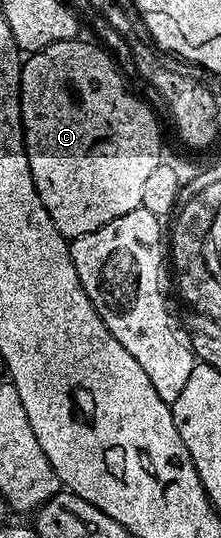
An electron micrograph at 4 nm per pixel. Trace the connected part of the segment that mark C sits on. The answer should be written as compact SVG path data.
M76 39L53 43L41 51L30 54L22 62L19 71L19 106L23 112L23 138L27 148L29 171L33 175L33 183L37 187L39 198L47 215L51 217L62 237L68 239L89 235L93 231L97 231L97 227L105 227L105 223L109 223L121 215L129 215L129 211L140 208L143 185L148 175L153 171L153 167L157 167L161 163L161 157L159 157L159 125L155 122L150 107L145 102L138 101L123 86L123 81L119 78L119 73L115 70L110 55L105 50L98 49L97 46L90 45L89 42L83 40Z

